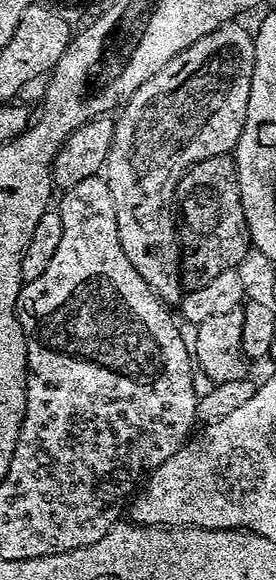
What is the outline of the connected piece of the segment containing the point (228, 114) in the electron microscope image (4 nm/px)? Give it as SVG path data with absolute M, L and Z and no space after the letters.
M230 21L217 27L207 37L199 37L195 45L183 49L159 73L147 77L129 99L124 100L114 125L110 152L107 153L103 178L111 189L111 201L115 201L115 225L119 229L119 245L127 253L127 261L135 265L135 273L147 281L161 302L180 304L181 240L179 223L175 218L174 199L177 182L188 167L216 155L228 155L234 150L243 133L247 117L247 101L251 97L251 73L253 72L253 35L241 24Z

